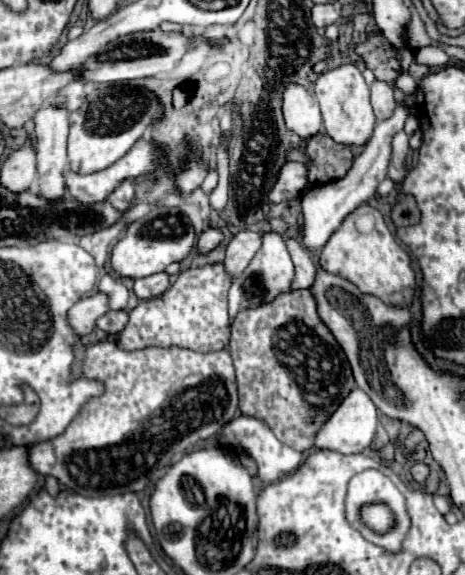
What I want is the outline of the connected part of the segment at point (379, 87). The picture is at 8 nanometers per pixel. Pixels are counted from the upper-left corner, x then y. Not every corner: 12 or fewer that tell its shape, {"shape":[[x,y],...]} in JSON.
{"shape":[[385,82],[371,84],[371,104],[377,122],[395,110],[393,88]]}

